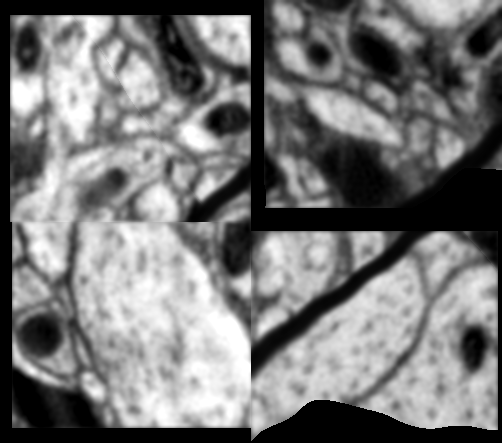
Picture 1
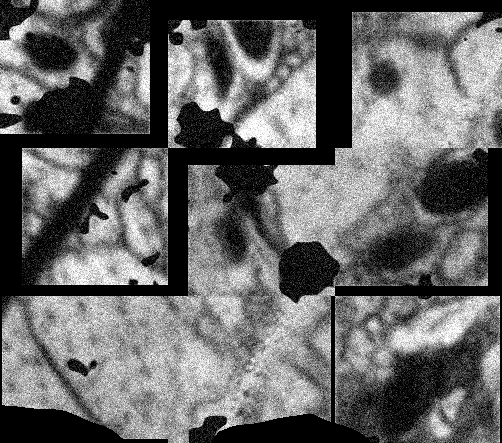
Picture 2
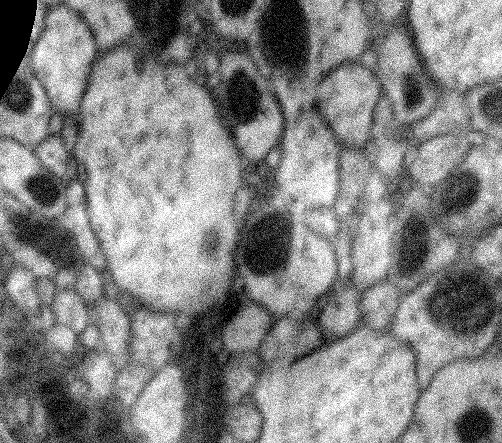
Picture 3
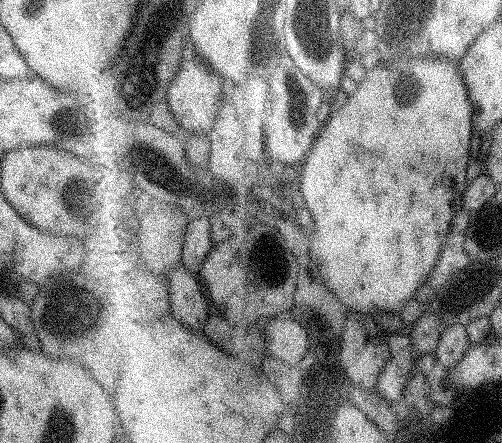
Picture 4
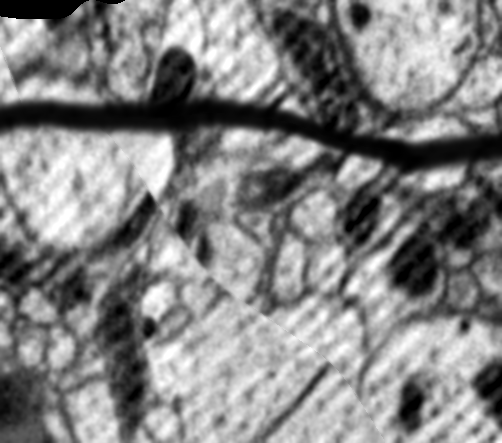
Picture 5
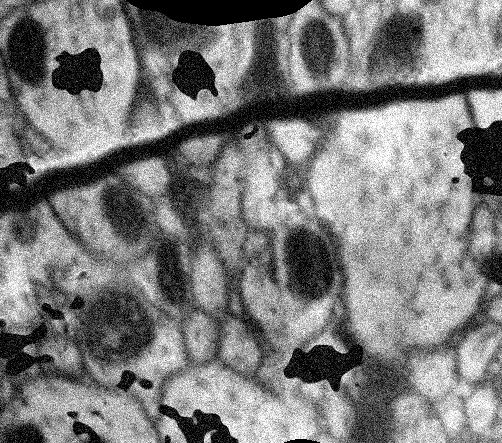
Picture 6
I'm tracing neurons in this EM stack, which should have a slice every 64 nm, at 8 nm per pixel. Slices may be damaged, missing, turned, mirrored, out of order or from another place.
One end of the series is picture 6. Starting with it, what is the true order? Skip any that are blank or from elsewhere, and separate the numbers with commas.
6, 3, 4, 2, 5, 1

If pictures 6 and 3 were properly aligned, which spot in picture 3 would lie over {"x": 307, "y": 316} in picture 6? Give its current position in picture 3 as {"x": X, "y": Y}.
{"x": 269, "y": 294}

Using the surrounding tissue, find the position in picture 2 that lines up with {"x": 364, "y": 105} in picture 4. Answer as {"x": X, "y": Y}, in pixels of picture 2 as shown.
{"x": 303, "y": 97}

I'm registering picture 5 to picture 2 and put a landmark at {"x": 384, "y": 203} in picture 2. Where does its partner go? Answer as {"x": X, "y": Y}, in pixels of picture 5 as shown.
{"x": 4, "y": 206}

